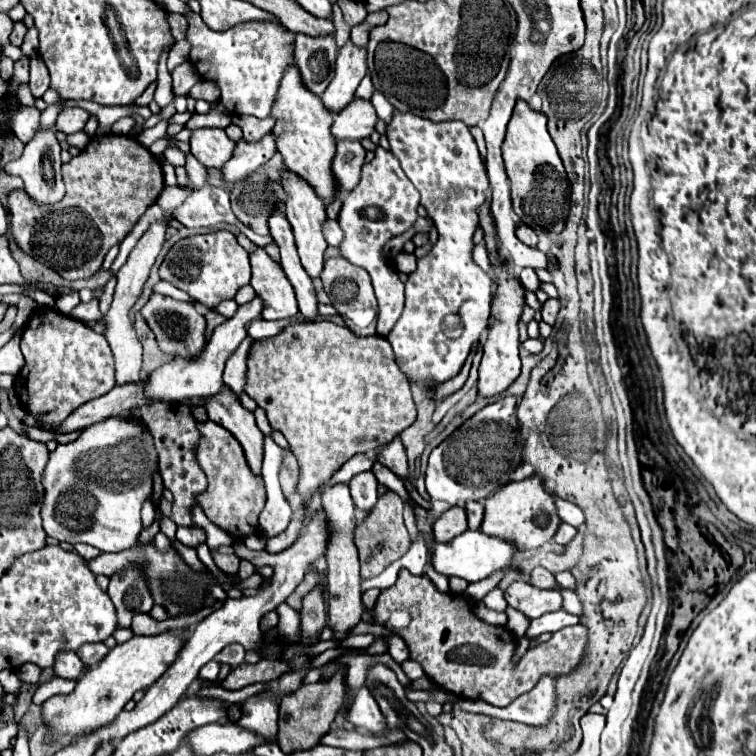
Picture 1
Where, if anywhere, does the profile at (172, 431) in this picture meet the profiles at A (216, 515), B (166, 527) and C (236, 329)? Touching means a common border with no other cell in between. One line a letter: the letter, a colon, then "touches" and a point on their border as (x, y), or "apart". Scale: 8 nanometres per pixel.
A: touches (199, 464)
B: touches (174, 522)
C: touches (167, 401)

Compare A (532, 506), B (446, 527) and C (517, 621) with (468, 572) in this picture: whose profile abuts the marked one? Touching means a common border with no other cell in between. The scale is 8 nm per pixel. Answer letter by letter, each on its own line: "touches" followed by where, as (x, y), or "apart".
A: touches (501, 537)
B: touches (453, 537)
C: apart

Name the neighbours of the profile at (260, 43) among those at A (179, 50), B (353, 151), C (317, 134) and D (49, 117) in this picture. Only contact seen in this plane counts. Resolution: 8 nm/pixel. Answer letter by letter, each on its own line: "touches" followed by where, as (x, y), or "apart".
A: touches (189, 48)
B: apart
C: touches (278, 88)
D: apart

